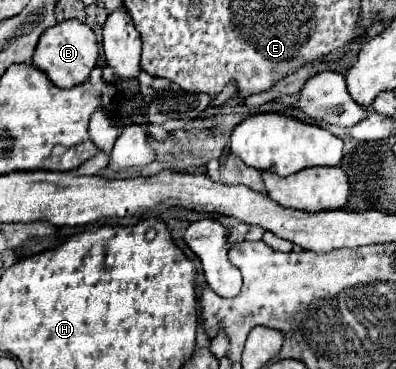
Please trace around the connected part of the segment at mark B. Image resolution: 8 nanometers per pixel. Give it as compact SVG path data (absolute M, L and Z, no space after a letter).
M69 19L49 27L39 37L39 43L33 53L33 65L39 67L57 87L69 89L73 85L87 81L91 69L97 63L97 57L99 57L99 43L93 29L85 23L79 23L77 19Z

